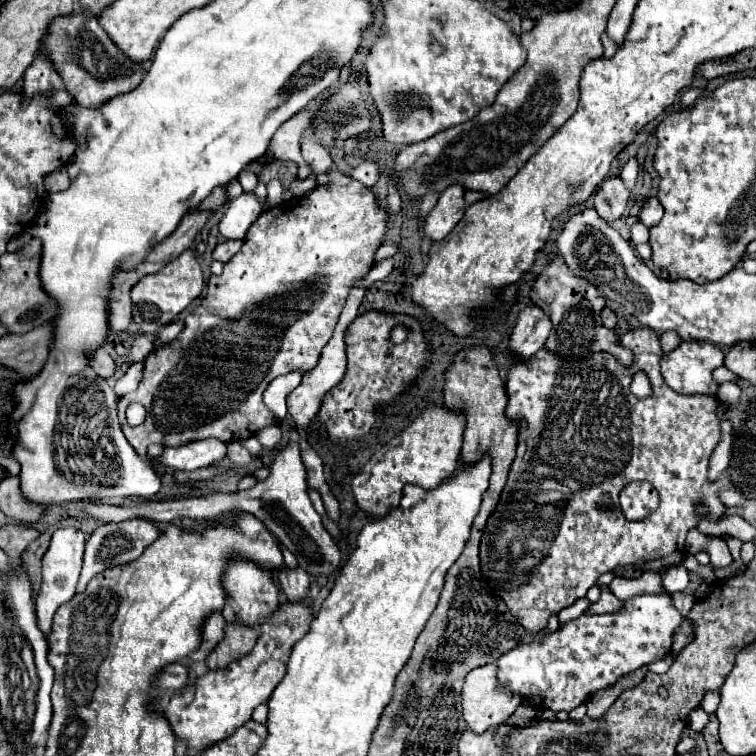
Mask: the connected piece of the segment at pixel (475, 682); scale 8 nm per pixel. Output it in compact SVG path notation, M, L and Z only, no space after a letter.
M488 663L470 671L462 691L462 709L468 727L474 733L486 731L490 725L506 723L522 703L520 695L500 689L496 679L496 663Z

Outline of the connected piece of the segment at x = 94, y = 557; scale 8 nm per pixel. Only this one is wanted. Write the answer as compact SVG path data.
M130 519L130 521L122 521L122 523L106 523L106 525L100 525L88 539L86 543L86 553L84 553L84 567L82 567L82 573L80 573L80 579L78 579L78 587L76 587L76 593L82 593L88 585L88 581L114 567L114 565L122 565L122 563L130 563L134 559L138 559L142 555L142 551L154 543L158 537L160 537L160 527L146 521L146 519Z

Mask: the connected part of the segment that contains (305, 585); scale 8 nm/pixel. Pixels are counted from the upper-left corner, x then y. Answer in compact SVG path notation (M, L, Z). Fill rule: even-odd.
M282 567L278 571L278 581L280 581L280 589L282 589L282 593L286 595L288 601L298 601L298 599L308 597L310 579L308 579L304 569L300 569L300 567Z

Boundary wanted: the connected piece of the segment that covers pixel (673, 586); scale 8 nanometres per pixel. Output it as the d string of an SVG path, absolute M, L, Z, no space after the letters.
M684 565L666 567L666 569L662 569L660 575L662 575L662 585L668 593L682 593L682 591L686 591L686 587L690 583L688 571Z

